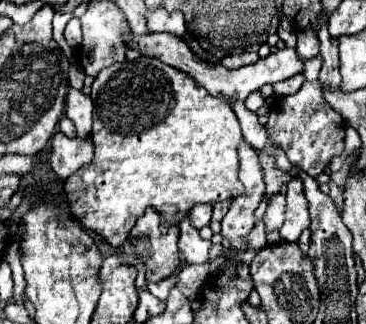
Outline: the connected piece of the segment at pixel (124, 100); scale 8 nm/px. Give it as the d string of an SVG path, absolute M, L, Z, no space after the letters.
M149 57L123 61L123 63L117 63L113 67L105 67L105 71L101 71L95 77L95 81L91 85L91 99L93 99L93 133L91 133L91 139L95 145L93 161L87 163L85 167L81 167L81 171L71 175L69 179L65 179L63 191L65 191L65 201L69 205L71 215L85 229L99 233L111 247L119 247L125 241L125 237L131 231L131 227L135 225L137 217L141 217L147 207L155 207L161 213L161 219L165 225L179 225L179 221L199 203L215 203L215 201L235 199L235 197L245 193L245 187L239 181L239 151L237 151L241 141L245 141L245 139L241 135L241 125L237 123L237 117L231 109L231 103L223 95L211 95L209 91L205 91L205 87L197 85L195 79L191 75L187 75L185 71L177 71L177 69L161 63L159 59L149 59Z

